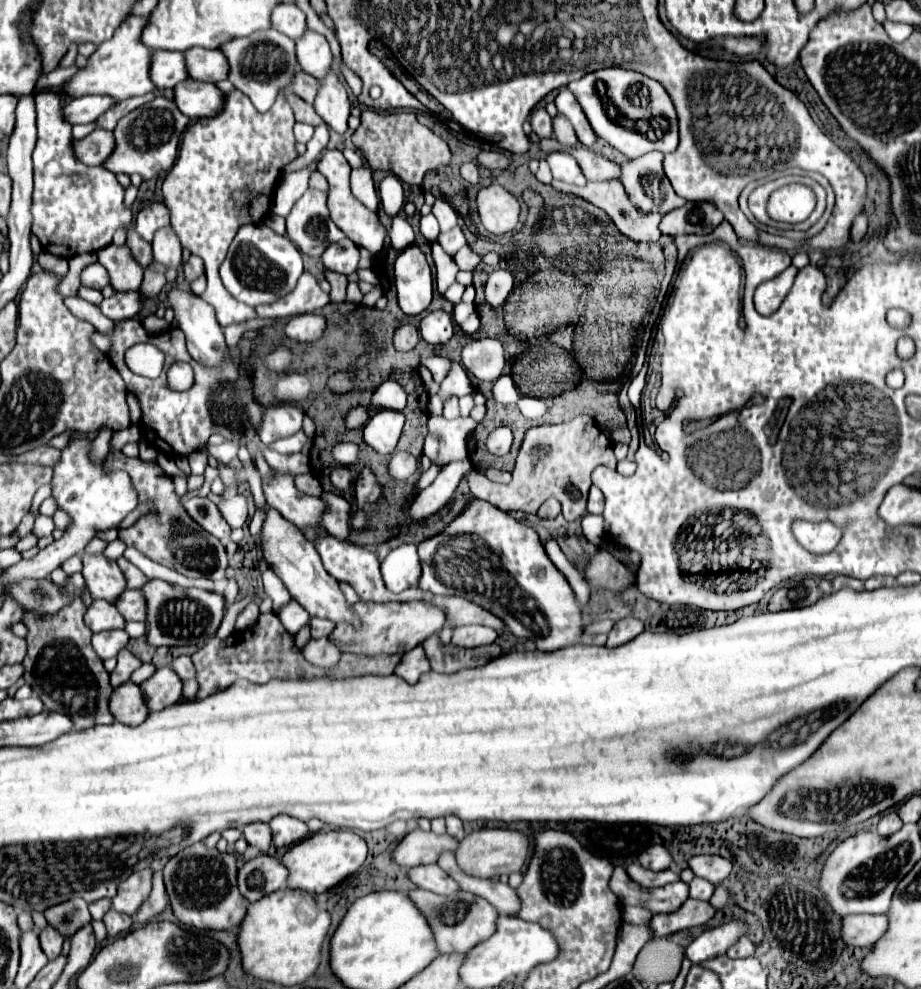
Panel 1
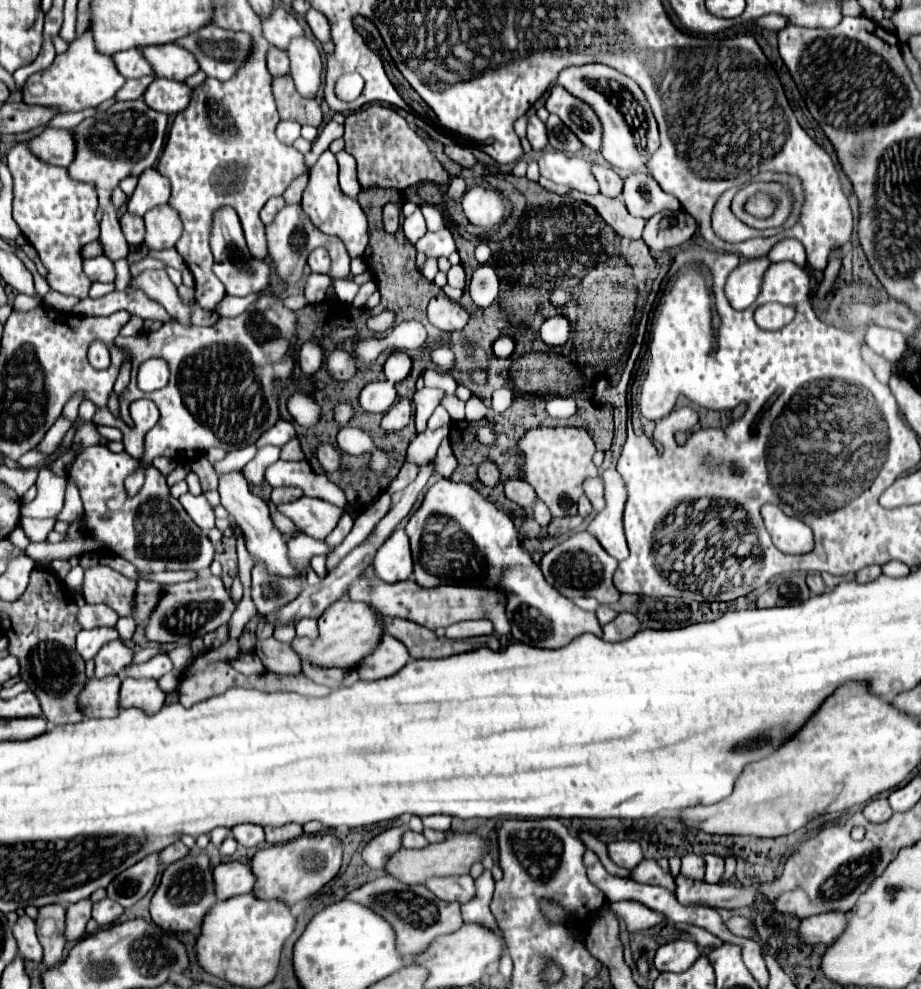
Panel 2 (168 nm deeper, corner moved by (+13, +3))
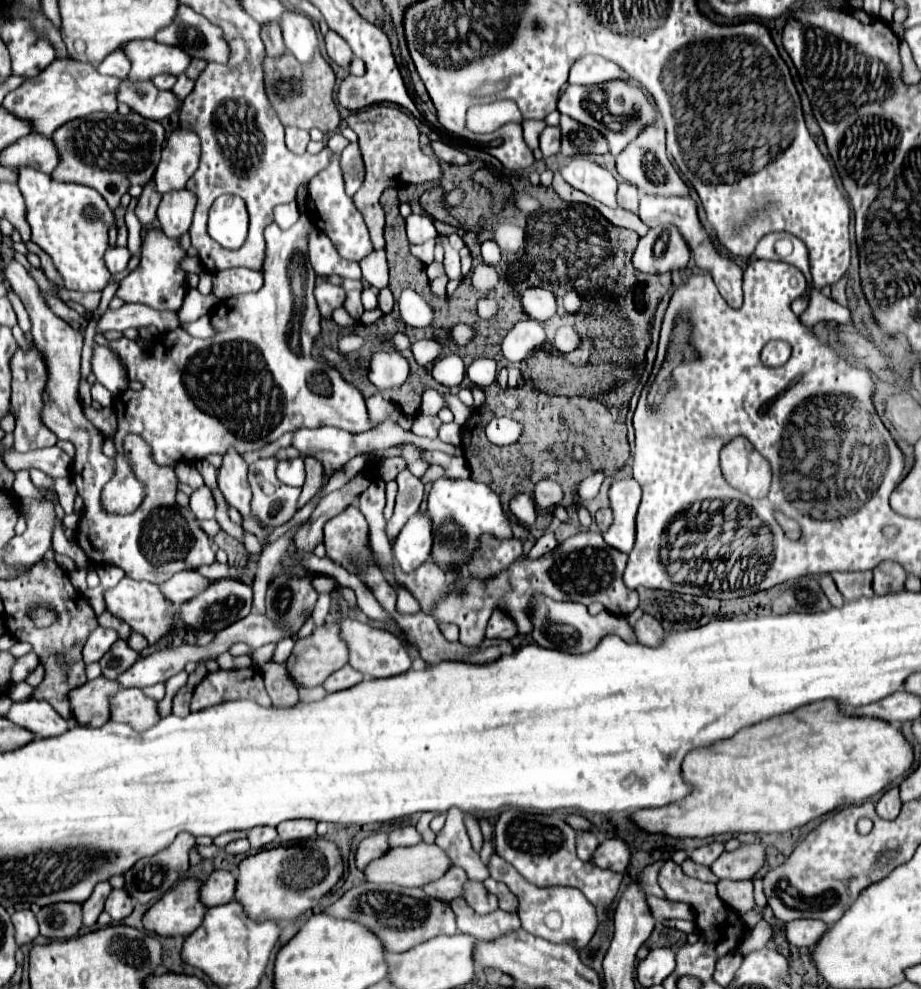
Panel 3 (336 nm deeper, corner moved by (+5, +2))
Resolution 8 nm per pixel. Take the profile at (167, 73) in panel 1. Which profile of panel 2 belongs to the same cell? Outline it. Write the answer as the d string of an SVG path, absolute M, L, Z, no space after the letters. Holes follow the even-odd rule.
M127 49L115 53L115 65L119 65L119 73L123 73L125 79L141 79L145 75L155 77L151 63L145 59L141 49Z

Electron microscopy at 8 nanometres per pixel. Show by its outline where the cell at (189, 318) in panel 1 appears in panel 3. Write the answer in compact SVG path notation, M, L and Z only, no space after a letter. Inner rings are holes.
M149 228L147 234L141 240L141 254L139 254L139 266L129 272L121 282L115 292L117 298L123 302L137 302L145 304L153 310L169 310L169 312L179 312L183 298L187 294L187 280L185 280L185 270L179 266L181 260L185 258L185 250L179 244L179 238L169 238L163 230L159 228Z

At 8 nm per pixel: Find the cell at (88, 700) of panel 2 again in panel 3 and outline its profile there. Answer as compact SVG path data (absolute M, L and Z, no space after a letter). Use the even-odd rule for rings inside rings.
M103 676L71 690L69 704L73 718L83 726L103 726L109 720L109 698L119 690L115 680Z

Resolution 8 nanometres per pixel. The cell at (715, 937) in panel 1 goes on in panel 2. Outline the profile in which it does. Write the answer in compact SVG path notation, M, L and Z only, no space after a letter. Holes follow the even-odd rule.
M677 939L671 943L665 943L657 949L653 967L657 971L671 971L671 973L681 973L689 969L697 959L701 957L701 949L693 939Z

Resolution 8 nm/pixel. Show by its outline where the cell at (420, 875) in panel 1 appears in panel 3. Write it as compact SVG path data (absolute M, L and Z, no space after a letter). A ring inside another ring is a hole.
M469 880L469 882L465 884L463 898L465 898L465 900L471 904L471 908L477 910L479 914L489 914L489 912L493 912L493 910L499 908L497 896L491 894L491 892L487 892L487 890L483 888L483 884L473 882L473 880Z

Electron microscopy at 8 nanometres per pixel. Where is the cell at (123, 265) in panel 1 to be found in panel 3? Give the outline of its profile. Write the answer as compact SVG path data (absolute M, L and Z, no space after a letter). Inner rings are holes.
M95 112L59 126L51 140L59 152L59 164L51 178L95 188L115 210L129 186L143 186L153 178L165 144L165 130L157 120L147 120L135 112L127 116Z

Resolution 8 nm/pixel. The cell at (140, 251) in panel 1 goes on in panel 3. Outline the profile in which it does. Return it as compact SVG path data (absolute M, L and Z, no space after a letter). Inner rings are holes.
M151 180L151 182L147 182L143 186L143 194L139 196L139 204L137 204L137 210L135 210L135 214L141 220L141 224L145 224L145 226L153 224L159 202L161 202L161 194L155 190L155 184Z

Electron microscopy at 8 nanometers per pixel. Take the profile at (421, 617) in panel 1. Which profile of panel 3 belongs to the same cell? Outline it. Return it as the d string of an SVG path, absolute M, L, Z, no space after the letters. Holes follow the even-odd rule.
M329 622L323 624L321 628L315 628L311 636L307 638L299 638L295 642L295 648L291 652L291 656L285 662L285 668L289 672L289 676L293 678L293 682L297 686L303 688L313 688L313 686L321 686L325 682L325 678L329 674L333 674L335 670L339 670L343 664L347 664L347 646L345 642L339 638L339 630L337 626L331 626Z

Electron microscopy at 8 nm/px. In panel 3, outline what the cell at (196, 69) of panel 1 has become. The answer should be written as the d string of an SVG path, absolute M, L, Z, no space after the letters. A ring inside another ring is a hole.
M131 40L123 46L131 62L131 80L149 80L157 74L179 76L189 66L189 54L183 54L177 46L159 44L155 40Z

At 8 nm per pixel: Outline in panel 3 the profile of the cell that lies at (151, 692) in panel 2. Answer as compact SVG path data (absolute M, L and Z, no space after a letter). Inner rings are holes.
M139 688L119 690L115 696L111 696L111 720L113 722L121 722L121 724L129 724L135 732L145 732L151 726L155 726L155 722L159 722L157 702L147 698Z

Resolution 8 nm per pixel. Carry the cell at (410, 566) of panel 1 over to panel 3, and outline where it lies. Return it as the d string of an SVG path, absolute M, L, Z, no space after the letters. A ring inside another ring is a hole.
M417 512L407 520L395 542L397 562L405 572L421 566L431 556L433 546L433 524L427 514Z

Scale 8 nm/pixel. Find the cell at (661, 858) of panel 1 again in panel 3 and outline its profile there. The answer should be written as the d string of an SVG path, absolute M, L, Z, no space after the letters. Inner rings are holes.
M619 838L603 840L597 846L597 850L591 858L591 864L599 866L599 868L609 868L613 872L625 872L627 864L629 864L629 848Z

